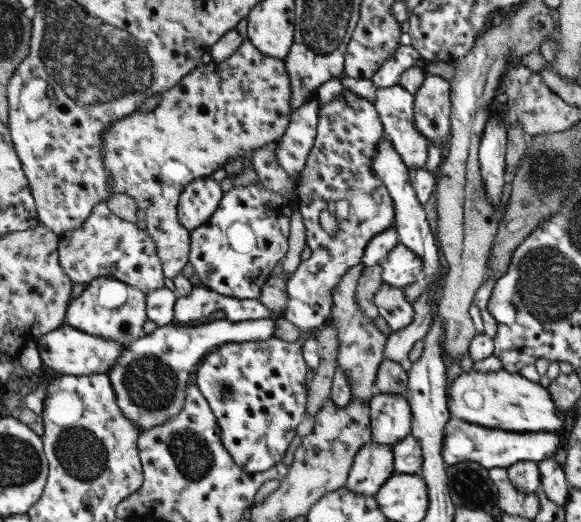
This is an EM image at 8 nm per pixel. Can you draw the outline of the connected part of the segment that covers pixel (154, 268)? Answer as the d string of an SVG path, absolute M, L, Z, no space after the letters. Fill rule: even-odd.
M106 201L99 202L92 209L80 228L59 237L60 266L73 283L86 286L95 278L112 277L145 293L165 287L163 266L150 234L140 230L135 223L118 218L106 206Z

